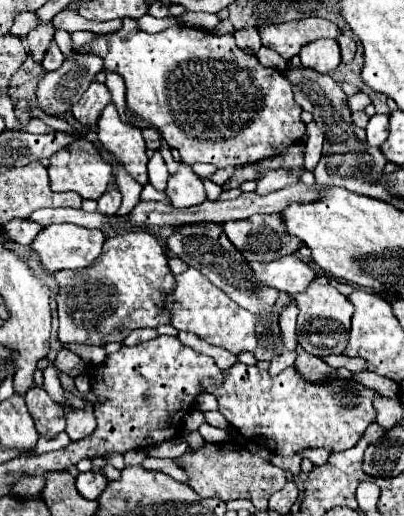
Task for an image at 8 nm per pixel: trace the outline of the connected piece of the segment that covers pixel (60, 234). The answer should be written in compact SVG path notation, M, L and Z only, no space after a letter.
M62 223L62 225L44 227L38 233L38 239L34 239L34 243L30 247L36 251L42 269L50 271L50 273L56 273L58 269L88 267L100 255L102 243L104 243L104 233L100 229L86 229L86 227L80 227L80 225Z

